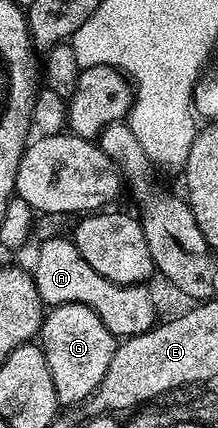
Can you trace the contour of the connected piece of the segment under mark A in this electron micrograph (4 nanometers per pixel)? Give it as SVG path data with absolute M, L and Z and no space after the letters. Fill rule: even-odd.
M70 238L45 239L38 246L33 274L37 293L48 308L70 303L89 305L89 309L93 309L97 317L105 321L105 329L109 329L116 337L140 335L156 326L157 314L153 297L146 286L130 287L101 277L101 273L97 273L97 269L93 269L93 265L81 257L77 245Z

